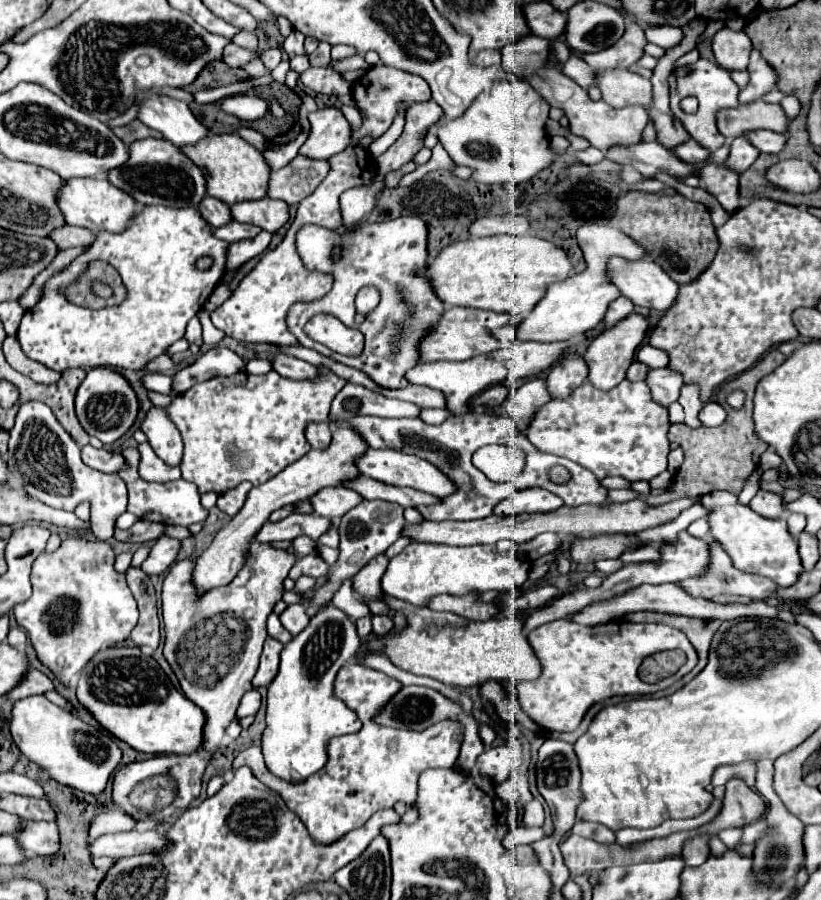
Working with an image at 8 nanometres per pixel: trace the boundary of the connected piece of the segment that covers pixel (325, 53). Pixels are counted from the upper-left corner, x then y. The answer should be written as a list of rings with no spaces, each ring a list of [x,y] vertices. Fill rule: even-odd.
[[[320,42],[318,48],[308,56],[313,67],[327,67],[331,61],[331,45],[326,42]]]

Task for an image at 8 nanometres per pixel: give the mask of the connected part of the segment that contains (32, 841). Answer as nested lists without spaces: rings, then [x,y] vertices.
[[[24,821],[26,827],[18,831],[18,843],[22,843],[22,852],[26,858],[48,857],[60,849],[60,833],[58,825],[50,821]]]

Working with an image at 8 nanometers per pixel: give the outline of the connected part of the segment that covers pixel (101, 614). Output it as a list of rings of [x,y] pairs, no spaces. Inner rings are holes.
[[[72,537],[72,539],[66,539],[62,541],[60,549],[54,551],[54,553],[42,553],[38,555],[38,559],[34,561],[34,567],[32,567],[32,587],[34,587],[34,593],[32,597],[26,601],[26,603],[20,603],[18,607],[14,607],[14,617],[16,617],[16,623],[28,633],[36,653],[38,653],[38,659],[56,675],[60,677],[64,683],[72,683],[72,677],[104,647],[112,647],[116,643],[122,643],[124,639],[130,637],[130,631],[136,627],[136,621],[138,621],[138,609],[136,609],[136,603],[134,603],[134,597],[130,595],[130,589],[126,587],[126,579],[124,579],[124,573],[116,573],[114,571],[114,551],[108,543],[104,541],[88,541],[84,537]]]

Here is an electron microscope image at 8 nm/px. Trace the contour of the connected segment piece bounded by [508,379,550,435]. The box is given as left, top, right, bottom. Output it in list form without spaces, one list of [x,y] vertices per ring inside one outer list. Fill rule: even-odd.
[[[534,379],[524,383],[520,389],[514,391],[512,399],[508,401],[510,409],[514,409],[514,427],[518,433],[526,435],[528,425],[534,417],[534,413],[550,401],[550,395],[546,391],[546,383],[542,379]]]

